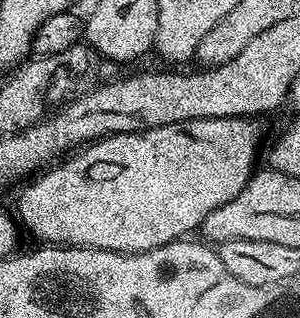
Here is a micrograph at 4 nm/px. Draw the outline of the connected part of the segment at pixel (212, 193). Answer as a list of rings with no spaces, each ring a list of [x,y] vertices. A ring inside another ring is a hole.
[[[249,117],[193,119],[153,127],[143,133],[113,133],[100,141],[92,141],[24,184],[28,185],[19,193],[18,224],[39,240],[36,242],[51,247],[104,249],[125,254],[153,251],[176,239],[186,238],[200,228],[211,211],[241,194],[256,172],[257,122]]]

